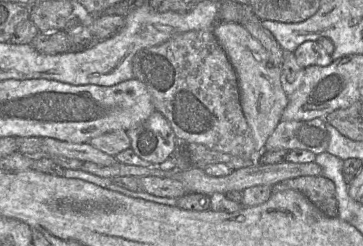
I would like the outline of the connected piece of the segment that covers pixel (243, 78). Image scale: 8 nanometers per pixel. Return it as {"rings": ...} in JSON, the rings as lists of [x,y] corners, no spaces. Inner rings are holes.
{"rings":[[[223,22],[212,29],[214,37],[227,54],[238,80],[240,104],[254,140],[255,155],[263,154],[264,146],[288,104],[281,67],[273,66],[262,44],[243,25]]]}

